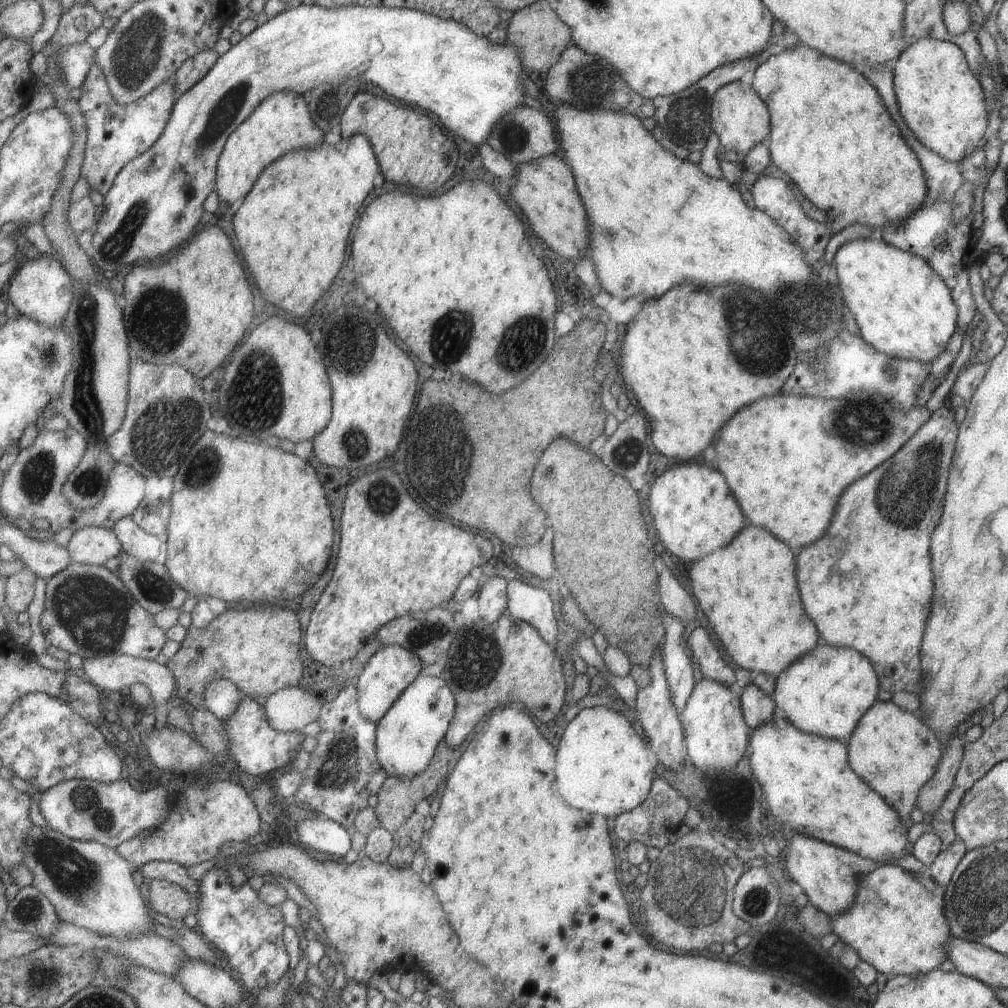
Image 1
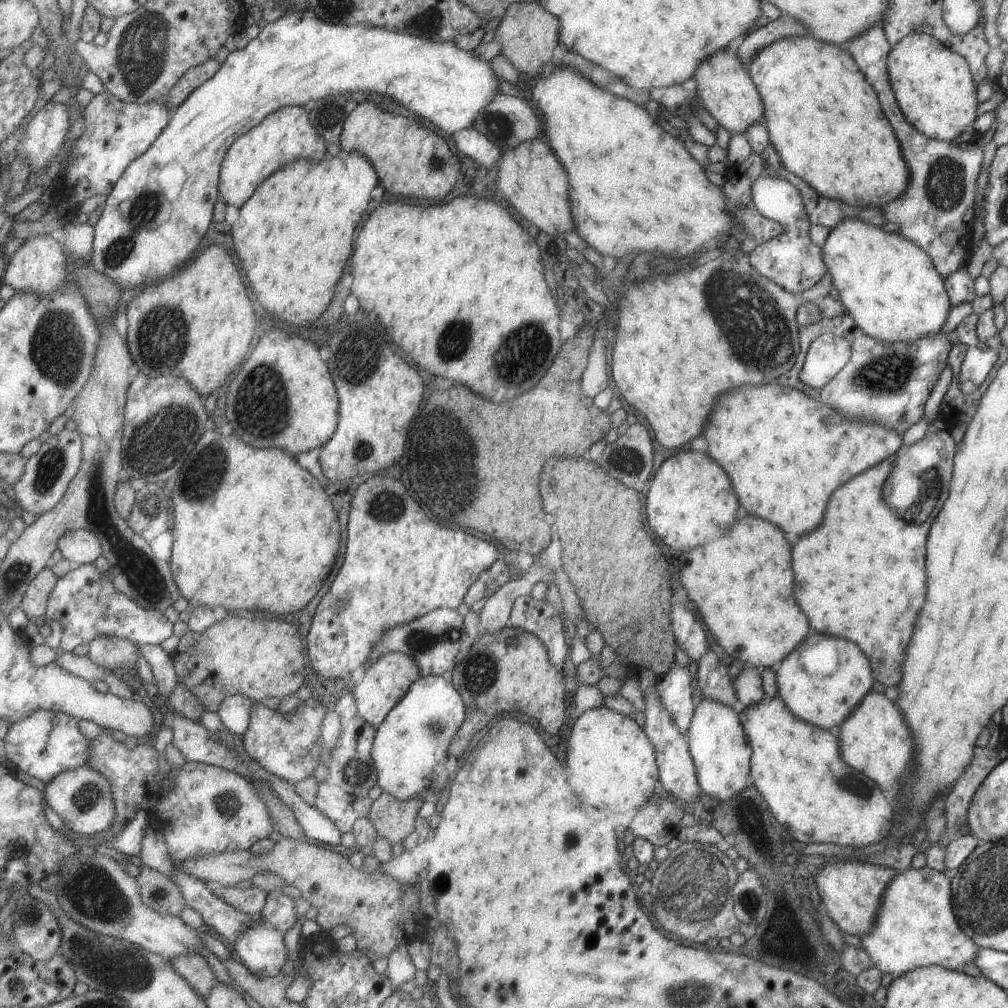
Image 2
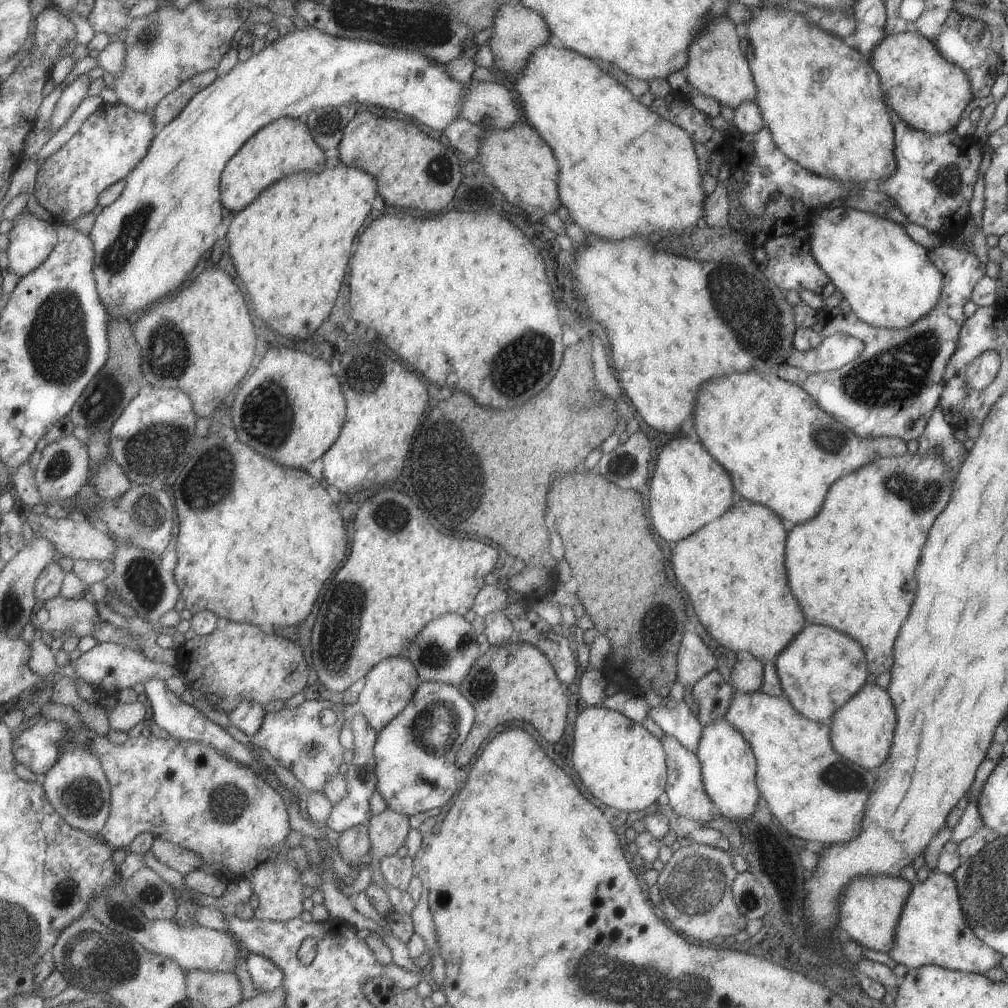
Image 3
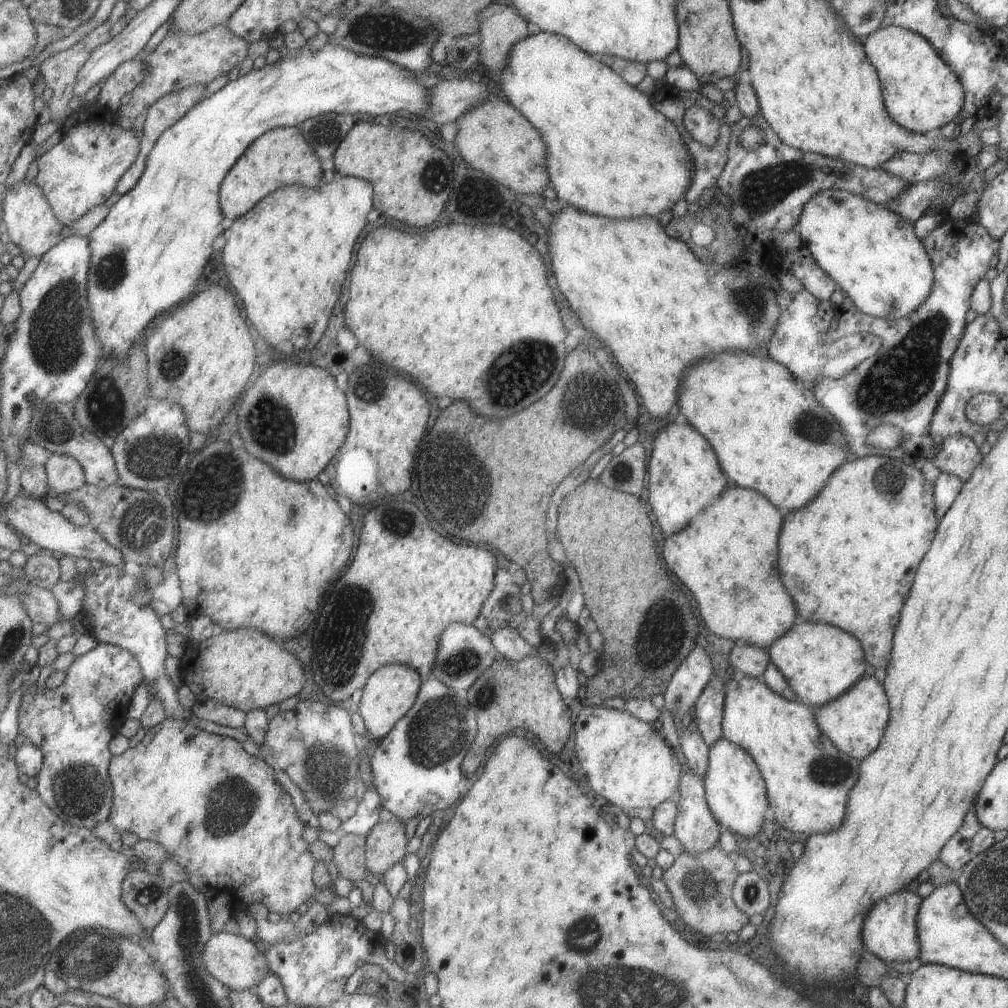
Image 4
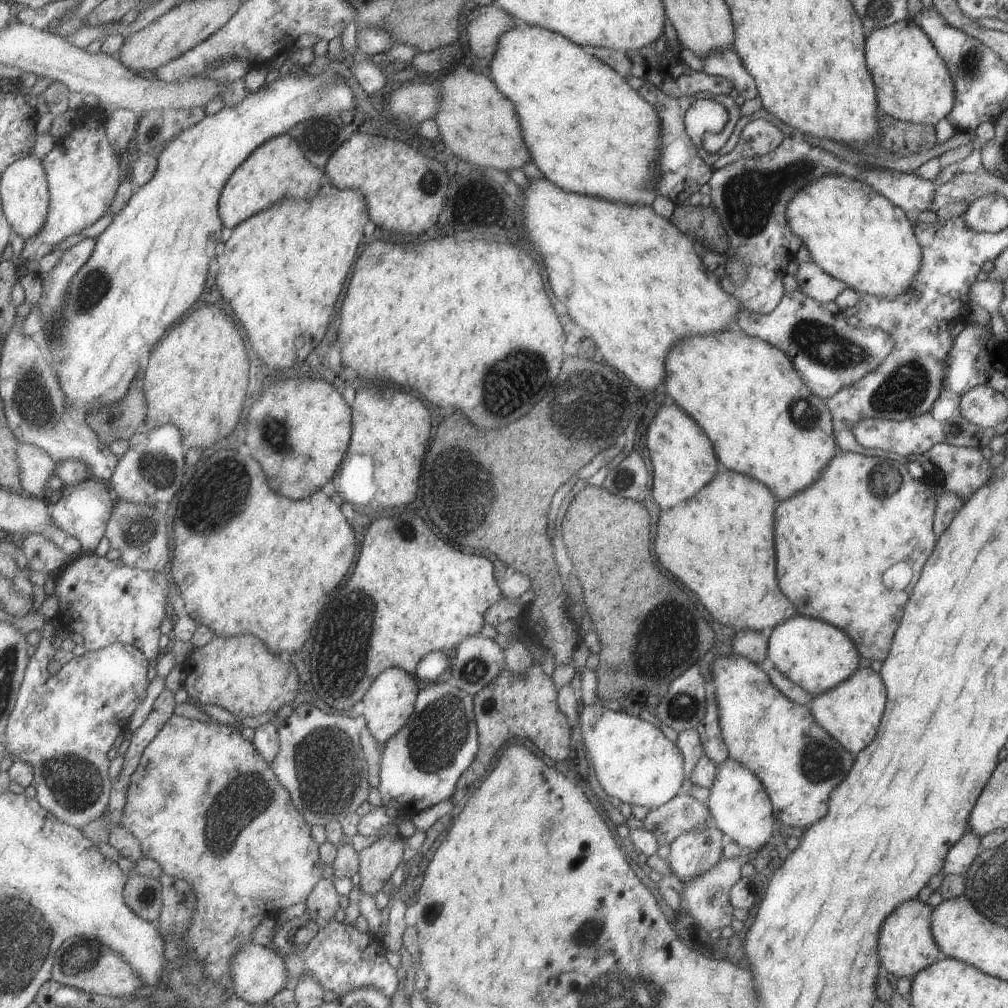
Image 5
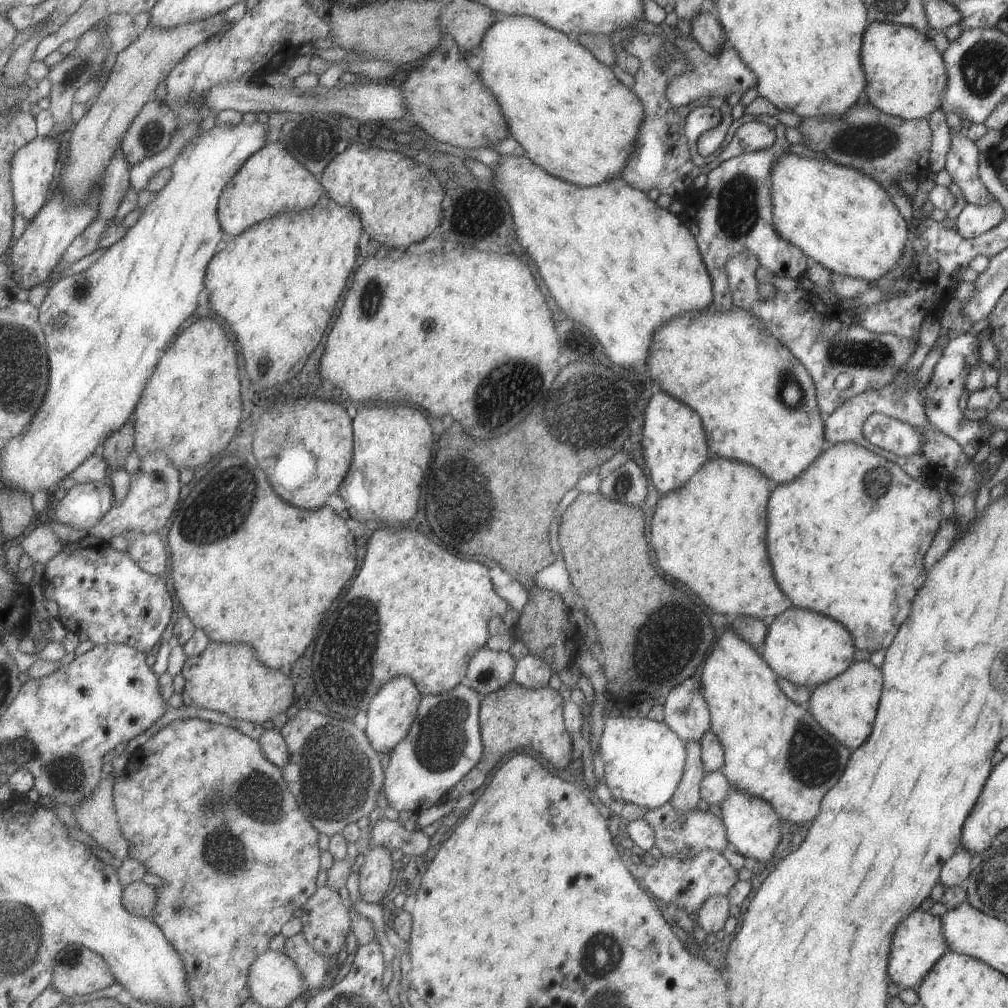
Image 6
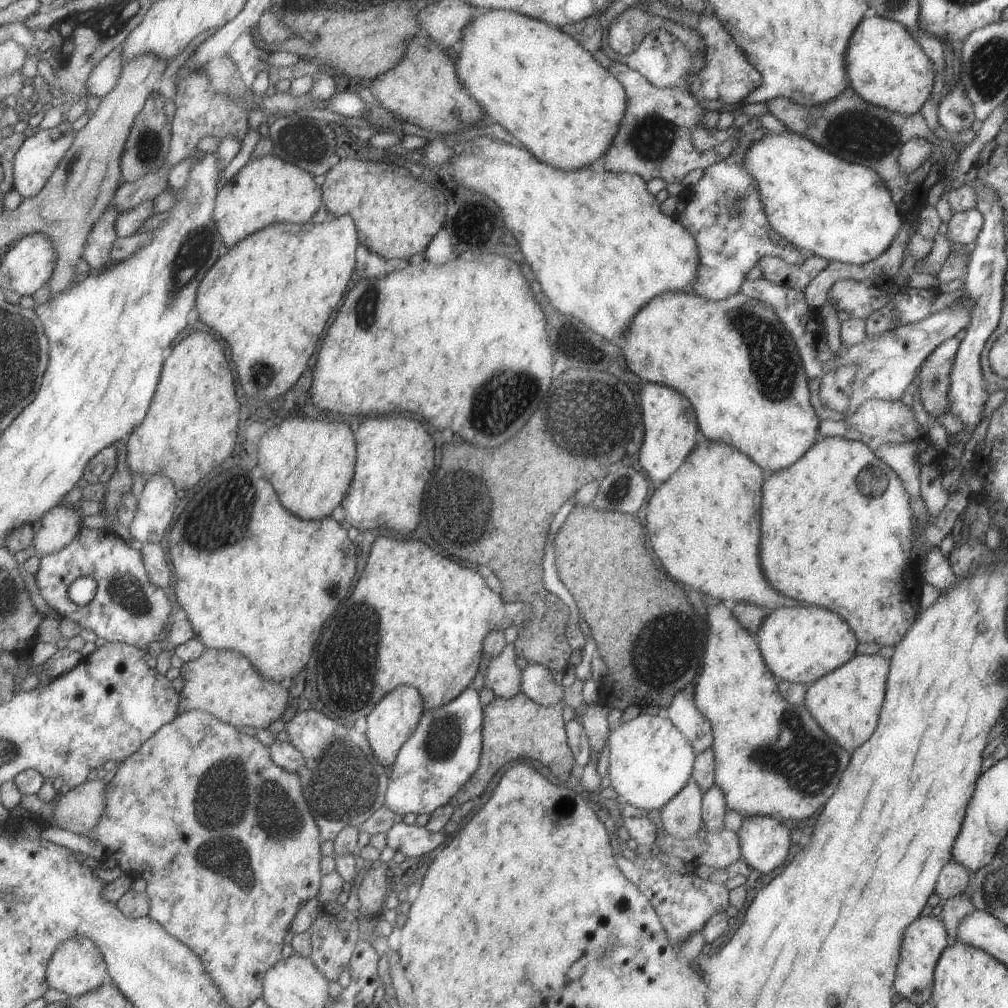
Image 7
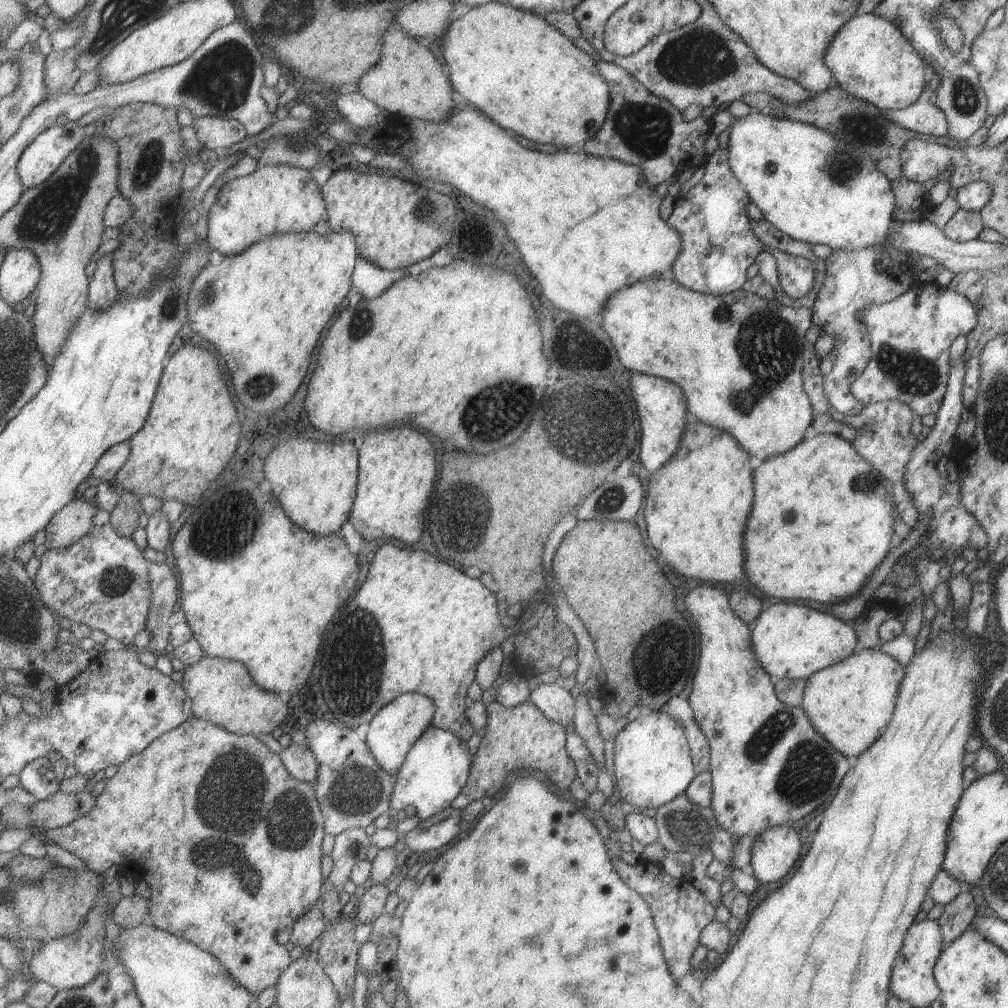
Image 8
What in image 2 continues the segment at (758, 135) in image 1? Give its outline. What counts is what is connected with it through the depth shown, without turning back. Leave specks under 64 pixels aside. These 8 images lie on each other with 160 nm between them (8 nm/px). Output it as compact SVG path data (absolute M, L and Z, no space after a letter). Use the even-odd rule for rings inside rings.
M713 51L695 67L691 82L696 86L696 94L703 107L730 134L743 134L755 121L763 121L761 97L735 51Z

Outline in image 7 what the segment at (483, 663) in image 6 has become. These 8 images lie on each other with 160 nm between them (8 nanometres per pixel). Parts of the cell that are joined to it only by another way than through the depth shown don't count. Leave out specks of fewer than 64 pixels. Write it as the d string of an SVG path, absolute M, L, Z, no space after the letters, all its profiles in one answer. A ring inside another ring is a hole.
M510 643L489 661L484 685L492 690L495 697L508 699L520 692L522 670L515 665L515 658L514 646Z

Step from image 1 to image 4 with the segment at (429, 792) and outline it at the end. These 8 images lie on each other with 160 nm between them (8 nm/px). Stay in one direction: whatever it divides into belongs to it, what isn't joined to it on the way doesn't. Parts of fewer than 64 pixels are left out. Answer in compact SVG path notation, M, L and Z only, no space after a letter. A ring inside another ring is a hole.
M381 820L368 837L367 869L380 881L389 866L403 861L407 842L404 822Z

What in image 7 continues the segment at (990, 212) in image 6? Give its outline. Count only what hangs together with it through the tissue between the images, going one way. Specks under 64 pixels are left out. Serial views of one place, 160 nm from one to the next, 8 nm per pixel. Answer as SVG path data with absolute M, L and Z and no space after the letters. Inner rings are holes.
M975 209L953 213L947 222L945 237L951 242L971 247L982 225L983 218Z

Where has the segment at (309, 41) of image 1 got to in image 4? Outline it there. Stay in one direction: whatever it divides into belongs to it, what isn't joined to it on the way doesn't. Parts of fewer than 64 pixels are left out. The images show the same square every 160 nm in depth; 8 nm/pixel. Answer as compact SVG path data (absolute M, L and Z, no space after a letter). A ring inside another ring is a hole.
M330 39L326 42L323 48L318 51L309 50L308 46L302 44L301 48L297 51L290 49L290 55L283 56L277 62L267 64L259 70L251 70L243 76L233 75L229 82L215 92L208 98L205 98L201 104L197 104L195 108L191 108L182 120L179 120L173 127L165 130L161 134L161 138L154 144L153 149L149 152L147 158L147 166L145 166L145 172L137 186L130 192L122 195L121 198L110 208L109 213L104 218L104 221L100 223L87 237L92 245L92 268L89 272L89 304L93 308L93 320L96 321L97 336L101 338L101 344L105 346L105 355L111 356L111 358L119 358L119 360L125 360L131 352L133 344L137 342L143 342L143 336L146 336L147 326L165 310L173 308L173 306L179 305L179 302L183 300L191 300L195 288L197 288L197 282L199 278L203 276L211 256L213 256L213 244L215 244L215 238L223 234L223 222L225 222L225 216L223 216L223 210L221 210L221 204L219 204L219 192L221 192L222 185L224 184L225 178L233 166L237 165L237 162L241 159L241 156L248 152L248 149L256 143L257 138L261 138L267 132L273 130L273 128L280 127L300 127L303 122L316 118L321 114L355 114L355 112L369 113L369 114L419 114L419 116L425 116L429 112L429 90L425 88L419 80L405 68L401 68L400 65L389 62L387 58L381 56L364 56L363 54L357 54L349 48L343 48L337 42L334 43L334 39Z

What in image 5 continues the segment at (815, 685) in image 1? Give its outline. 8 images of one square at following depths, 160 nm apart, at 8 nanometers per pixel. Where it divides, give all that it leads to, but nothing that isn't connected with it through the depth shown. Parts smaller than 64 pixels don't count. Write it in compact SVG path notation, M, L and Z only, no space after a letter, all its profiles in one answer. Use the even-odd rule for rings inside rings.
M793 616L772 628L767 636L767 657L793 684L813 696L837 687L856 672L860 655L845 632L821 620Z

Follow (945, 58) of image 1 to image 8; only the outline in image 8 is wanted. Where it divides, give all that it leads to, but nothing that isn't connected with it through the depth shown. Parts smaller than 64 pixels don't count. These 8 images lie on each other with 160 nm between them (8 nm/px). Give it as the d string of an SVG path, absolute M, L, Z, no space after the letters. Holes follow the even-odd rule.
M873 13L853 15L838 29L823 60L839 88L877 109L902 109L915 101L925 83L925 62L893 23Z

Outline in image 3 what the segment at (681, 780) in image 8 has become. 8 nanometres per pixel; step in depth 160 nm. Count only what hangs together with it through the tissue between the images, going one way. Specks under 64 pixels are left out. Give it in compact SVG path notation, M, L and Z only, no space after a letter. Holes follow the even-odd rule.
M589 705L575 718L571 750L573 769L592 798L619 812L631 813L653 805L666 786L666 761L660 738L623 714Z

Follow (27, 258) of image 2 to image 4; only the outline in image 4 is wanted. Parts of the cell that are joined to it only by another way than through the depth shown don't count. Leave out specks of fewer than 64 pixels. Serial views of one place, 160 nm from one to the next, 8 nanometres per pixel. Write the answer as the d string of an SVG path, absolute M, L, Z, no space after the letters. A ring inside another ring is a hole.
M25 178L7 192L4 206L4 230L7 231L10 242L13 242L17 248L23 251L21 252L23 257L42 258L51 248L63 242L65 238L74 236L75 230L68 228L56 218L56 213L49 204L45 192L41 192L35 179Z

